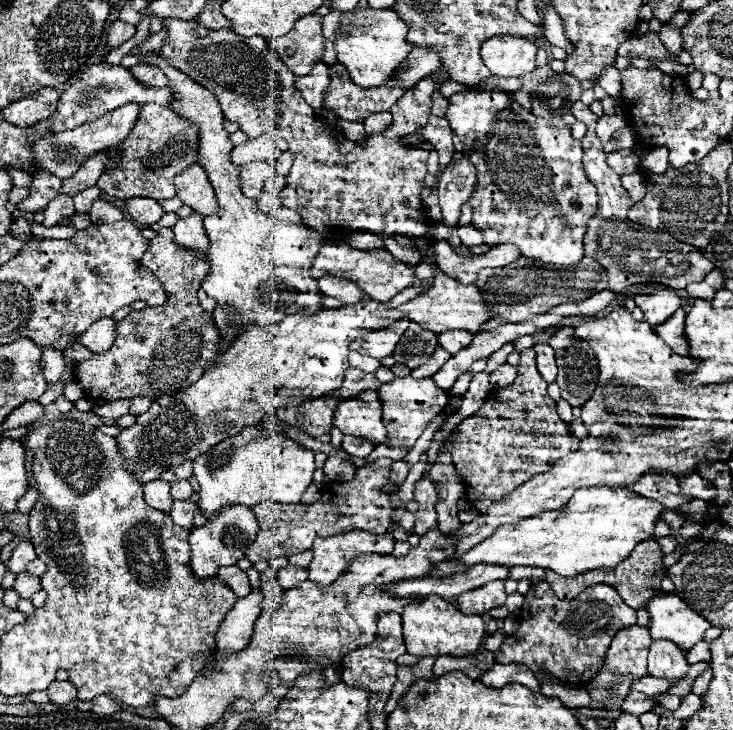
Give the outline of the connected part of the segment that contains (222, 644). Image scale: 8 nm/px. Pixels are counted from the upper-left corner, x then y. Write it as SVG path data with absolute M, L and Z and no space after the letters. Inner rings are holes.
M252 591L250 595L238 599L224 617L224 623L220 623L220 631L216 633L216 647L218 653L232 653L242 651L250 643L254 621L260 615L260 603L262 603L262 591Z

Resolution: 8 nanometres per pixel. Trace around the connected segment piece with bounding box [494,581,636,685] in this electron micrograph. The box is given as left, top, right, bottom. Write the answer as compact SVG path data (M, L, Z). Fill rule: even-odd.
M546 581L536 583L524 597L520 613L520 629L506 637L500 651L496 651L498 663L524 663L528 669L546 671L562 683L586 685L604 665L606 651L614 635L622 627L636 623L636 611L628 607L618 591L608 585L594 585L580 593L576 599L564 603L556 599ZM592 589L600 589L600 599L588 597Z

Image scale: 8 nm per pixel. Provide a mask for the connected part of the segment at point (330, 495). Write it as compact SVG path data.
M368 465L356 471L356 477L350 483L340 483L332 487L324 487L320 501L304 505L278 505L272 501L262 501L252 507L256 519L260 523L260 531L252 547L246 551L246 559L252 563L268 561L270 557L290 557L294 553L302 553L312 547L312 541L318 537L332 537L340 531L368 531L368 533L386 533L392 519L390 507L382 507L382 503L390 503L390 493L384 491L388 485L390 467Z

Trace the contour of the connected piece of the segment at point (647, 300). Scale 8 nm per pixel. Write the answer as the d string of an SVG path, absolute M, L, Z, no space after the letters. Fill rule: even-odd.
M662 289L654 295L636 295L634 299L636 299L636 305L644 311L644 319L652 327L658 327L660 323L668 321L682 305L680 297L672 289Z

